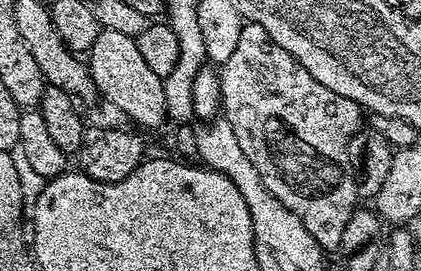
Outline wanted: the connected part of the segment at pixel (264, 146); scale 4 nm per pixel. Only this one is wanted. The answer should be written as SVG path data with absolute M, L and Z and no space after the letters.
M250 22L242 26L235 53L220 64L219 78L223 117L235 129L251 165L259 169L263 185L303 221L322 251L336 252L347 221L359 207L349 143L362 130L363 108L319 85L294 55L275 45L263 25Z

